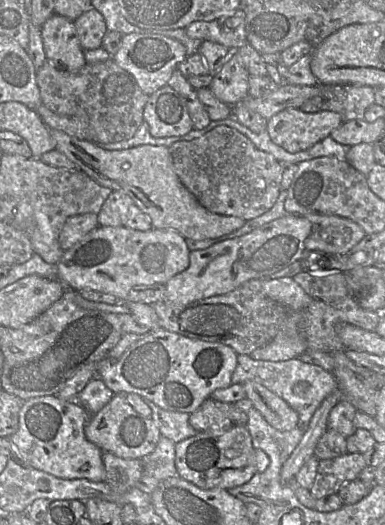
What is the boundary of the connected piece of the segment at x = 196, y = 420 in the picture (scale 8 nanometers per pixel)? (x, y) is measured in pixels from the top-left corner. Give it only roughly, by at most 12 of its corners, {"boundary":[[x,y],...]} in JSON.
{"boundary":[[207,398],[189,414],[198,432],[220,433],[246,426],[234,403]]}

